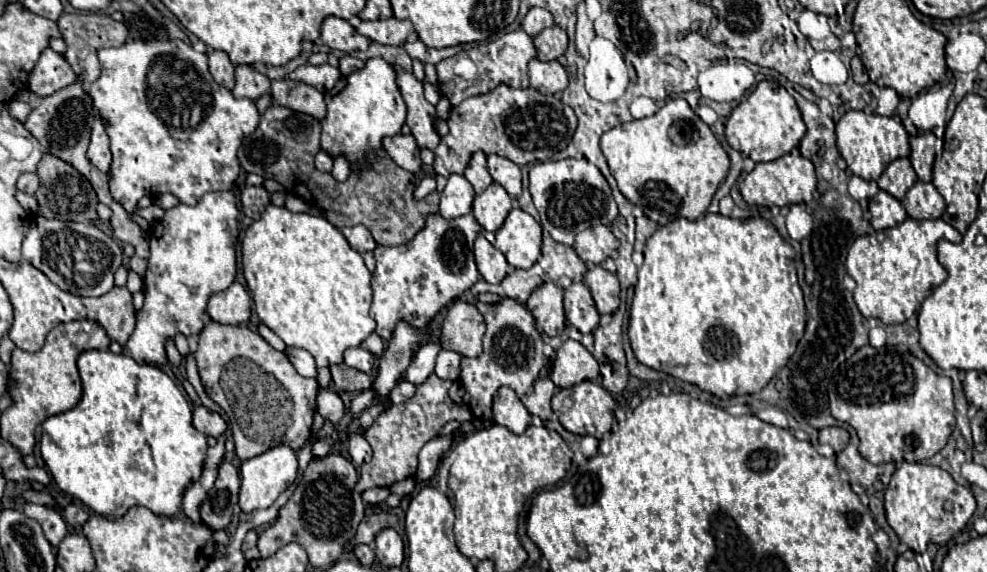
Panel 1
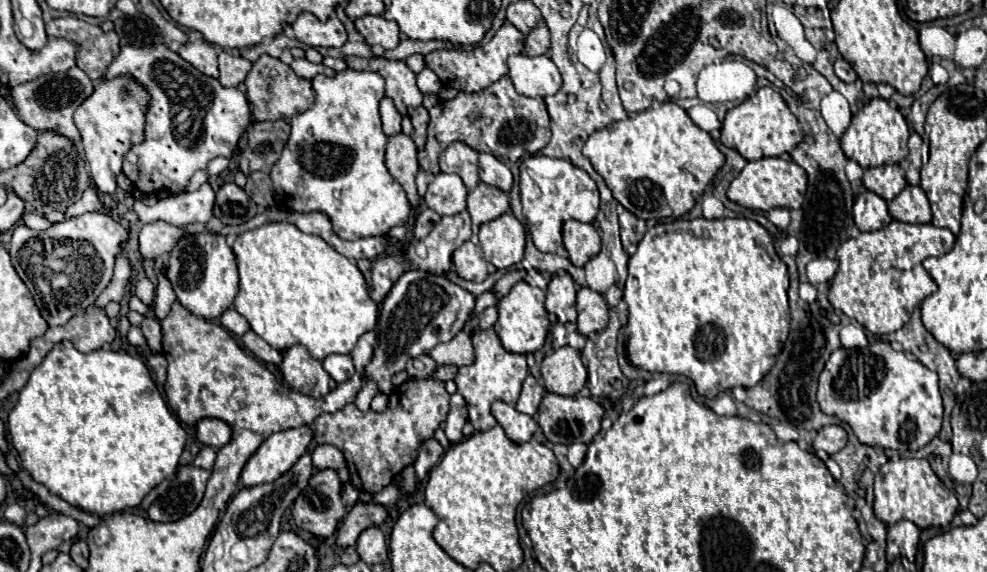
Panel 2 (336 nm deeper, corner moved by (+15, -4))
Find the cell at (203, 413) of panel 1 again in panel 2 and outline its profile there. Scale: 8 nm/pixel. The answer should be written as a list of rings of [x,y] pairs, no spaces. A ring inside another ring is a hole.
[[[200,419],[198,425],[196,425],[196,437],[204,445],[222,447],[230,441],[232,429],[220,419]]]

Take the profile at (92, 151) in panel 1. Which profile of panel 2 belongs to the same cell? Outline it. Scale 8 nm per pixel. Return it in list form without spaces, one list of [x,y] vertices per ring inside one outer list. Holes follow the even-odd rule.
[[[112,79],[100,81],[94,93],[76,109],[74,121],[82,135],[82,147],[86,153],[86,161],[90,165],[90,175],[96,187],[114,197],[116,193],[116,175],[120,173],[120,163],[124,151],[132,143],[140,143],[144,129],[144,111],[148,105],[148,95],[132,83],[132,79]]]

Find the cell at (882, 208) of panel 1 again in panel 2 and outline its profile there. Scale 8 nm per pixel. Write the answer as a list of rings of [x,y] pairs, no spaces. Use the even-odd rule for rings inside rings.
[[[862,191],[858,195],[852,207],[852,215],[860,231],[876,231],[876,229],[886,227],[892,221],[886,201],[872,191]]]

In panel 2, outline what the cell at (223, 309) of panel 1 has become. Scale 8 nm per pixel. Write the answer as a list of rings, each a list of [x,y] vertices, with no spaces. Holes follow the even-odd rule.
[[[188,227],[188,231],[190,233],[184,235],[172,249],[168,261],[168,279],[182,307],[196,317],[218,319],[226,309],[230,309],[238,291],[236,259],[222,235],[204,233],[198,227]]]

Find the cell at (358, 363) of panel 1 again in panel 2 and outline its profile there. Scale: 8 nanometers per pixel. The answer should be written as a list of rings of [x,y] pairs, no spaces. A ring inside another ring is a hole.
[[[328,355],[324,359],[324,369],[338,383],[348,381],[354,375],[354,363],[352,363],[350,355]]]

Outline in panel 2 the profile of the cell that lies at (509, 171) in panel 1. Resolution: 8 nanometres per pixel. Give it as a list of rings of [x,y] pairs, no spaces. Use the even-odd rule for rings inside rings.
[[[480,153],[480,181],[502,189],[504,193],[508,193],[512,189],[512,173],[510,169],[498,161],[492,153]]]

